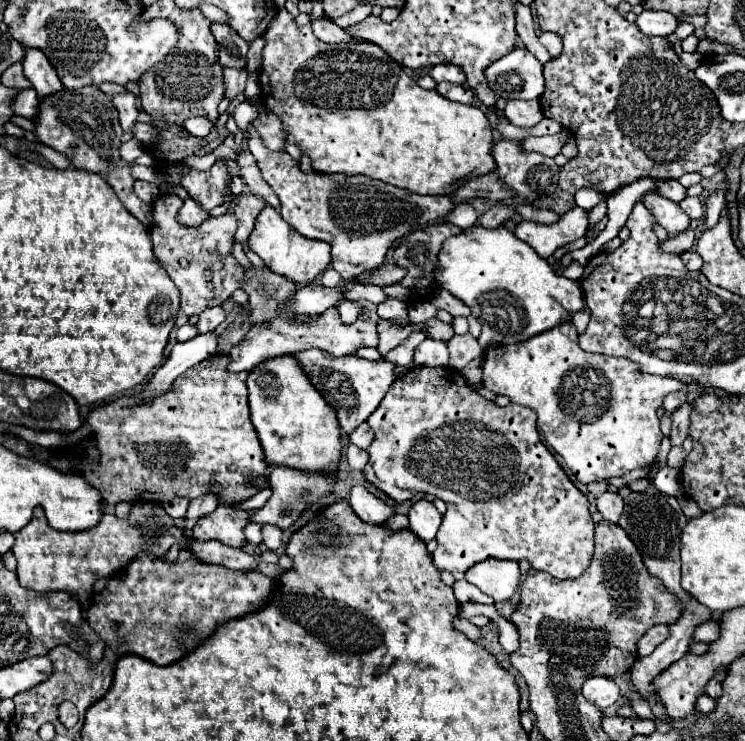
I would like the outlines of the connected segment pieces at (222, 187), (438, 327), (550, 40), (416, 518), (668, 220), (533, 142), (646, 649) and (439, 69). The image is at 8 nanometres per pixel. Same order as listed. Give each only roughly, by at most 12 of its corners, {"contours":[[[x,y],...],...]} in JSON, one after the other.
{"contours":[[[227,167],[183,175],[181,185],[203,207],[223,203]],[[439,319],[425,321],[429,337],[449,341],[455,331]],[[543,31],[541,45],[551,57],[563,51],[563,39],[555,33]],[[431,501],[413,503],[409,529],[431,541],[441,525],[441,513]],[[659,193],[643,203],[655,221],[677,235],[689,227],[685,211]],[[569,131],[527,137],[521,149],[555,157]],[[653,625],[639,639],[639,655],[651,655],[669,627]],[[435,65],[429,75],[441,83],[465,83],[465,73],[455,65]]]}

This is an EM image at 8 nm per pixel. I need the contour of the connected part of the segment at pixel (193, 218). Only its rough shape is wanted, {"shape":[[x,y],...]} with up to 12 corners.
{"shape":[[185,199],[179,223],[195,227],[207,219],[193,199]]}

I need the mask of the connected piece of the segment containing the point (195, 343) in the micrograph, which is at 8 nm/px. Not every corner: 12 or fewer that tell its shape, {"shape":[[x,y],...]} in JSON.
{"shape":[[215,331],[175,343],[167,363],[141,391],[143,403],[177,375],[217,353]]}

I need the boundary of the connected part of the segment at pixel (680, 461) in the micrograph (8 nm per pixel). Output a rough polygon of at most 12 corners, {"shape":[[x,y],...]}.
{"shape":[[673,446],[667,456],[667,465],[681,469],[687,452]]}

